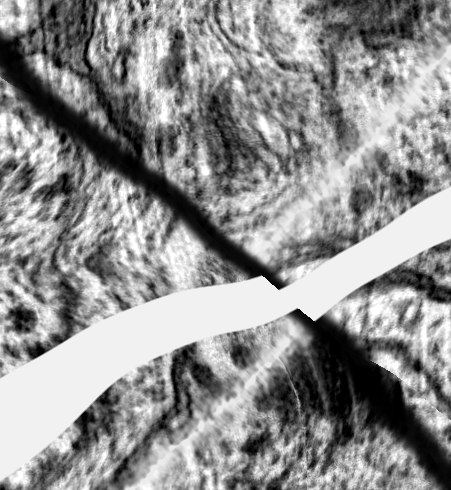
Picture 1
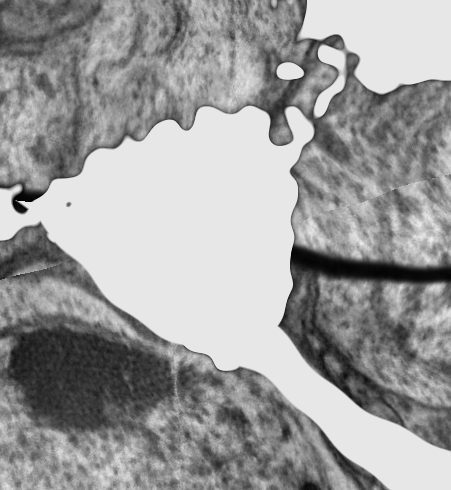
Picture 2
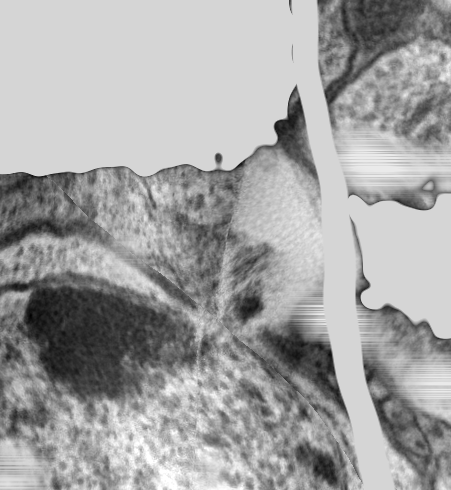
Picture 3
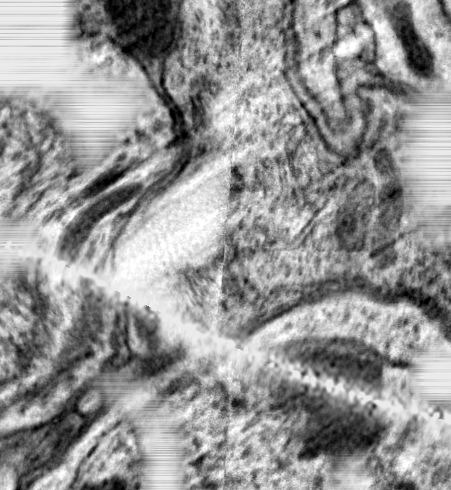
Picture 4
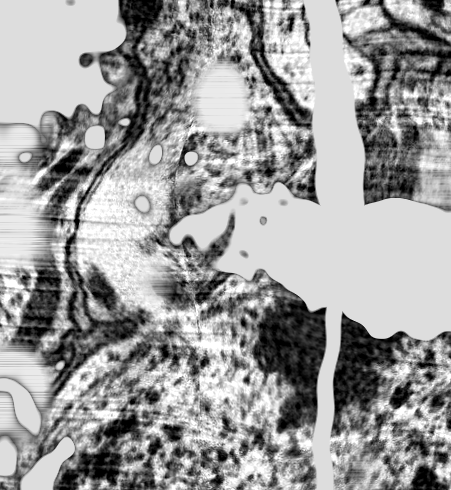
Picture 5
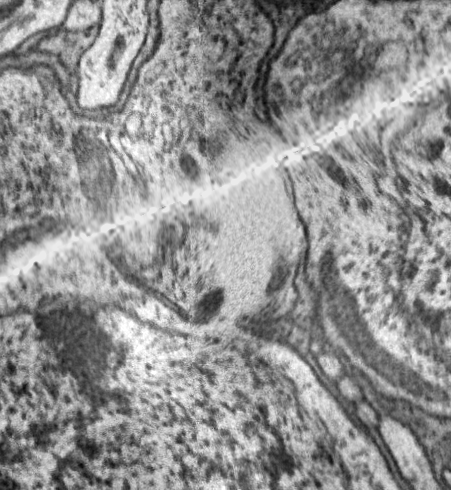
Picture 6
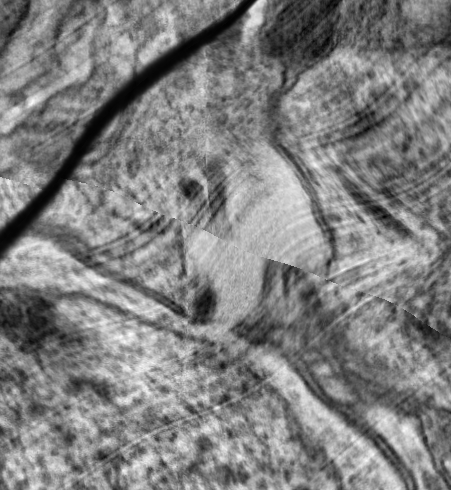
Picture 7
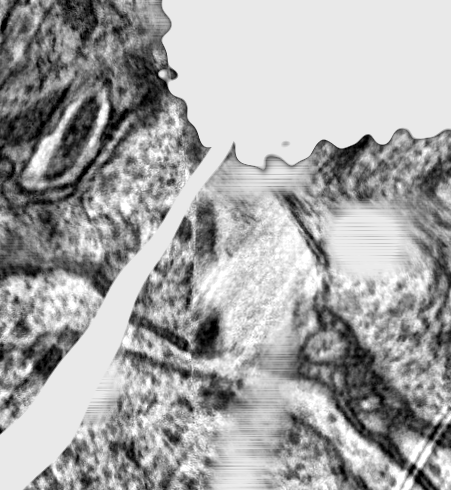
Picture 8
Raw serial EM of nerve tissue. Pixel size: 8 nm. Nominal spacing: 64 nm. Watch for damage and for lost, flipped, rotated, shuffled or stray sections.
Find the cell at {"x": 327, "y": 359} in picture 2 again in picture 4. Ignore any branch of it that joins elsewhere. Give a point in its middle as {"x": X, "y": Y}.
{"x": 90, "y": 401}

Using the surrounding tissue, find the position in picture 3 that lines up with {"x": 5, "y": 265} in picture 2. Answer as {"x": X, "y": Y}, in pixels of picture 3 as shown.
{"x": 15, "y": 235}

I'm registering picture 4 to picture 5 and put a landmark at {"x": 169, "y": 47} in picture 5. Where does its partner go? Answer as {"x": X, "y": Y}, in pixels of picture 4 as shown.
{"x": 193, "y": 81}

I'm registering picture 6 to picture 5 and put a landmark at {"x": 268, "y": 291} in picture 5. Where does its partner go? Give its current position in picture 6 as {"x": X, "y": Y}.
{"x": 117, "y": 310}

